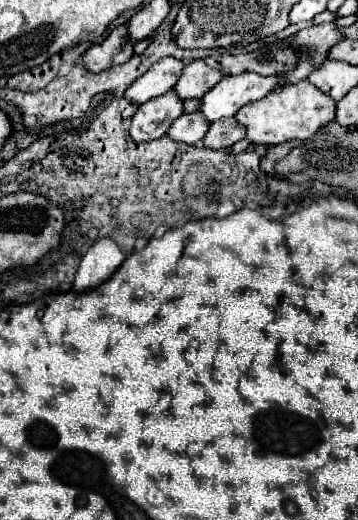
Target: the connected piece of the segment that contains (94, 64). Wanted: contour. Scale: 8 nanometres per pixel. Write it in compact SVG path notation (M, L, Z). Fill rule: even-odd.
M118 26L102 44L90 46L82 54L82 64L88 72L102 72L132 58L132 42L126 36L126 26Z

